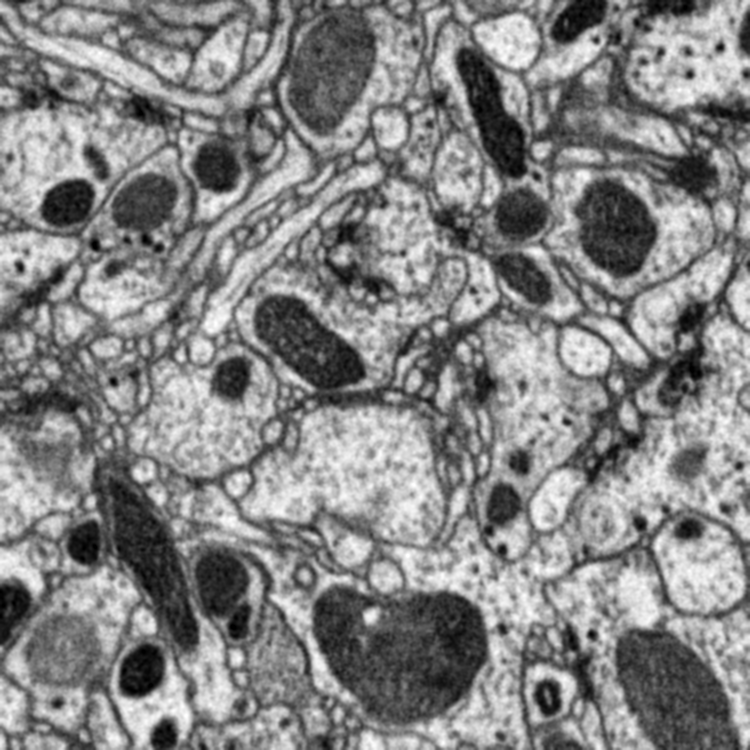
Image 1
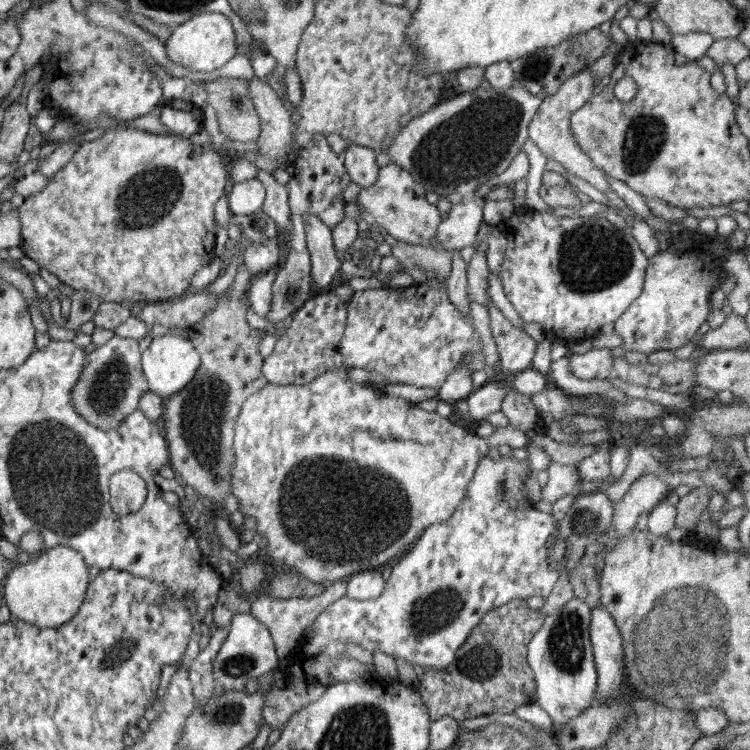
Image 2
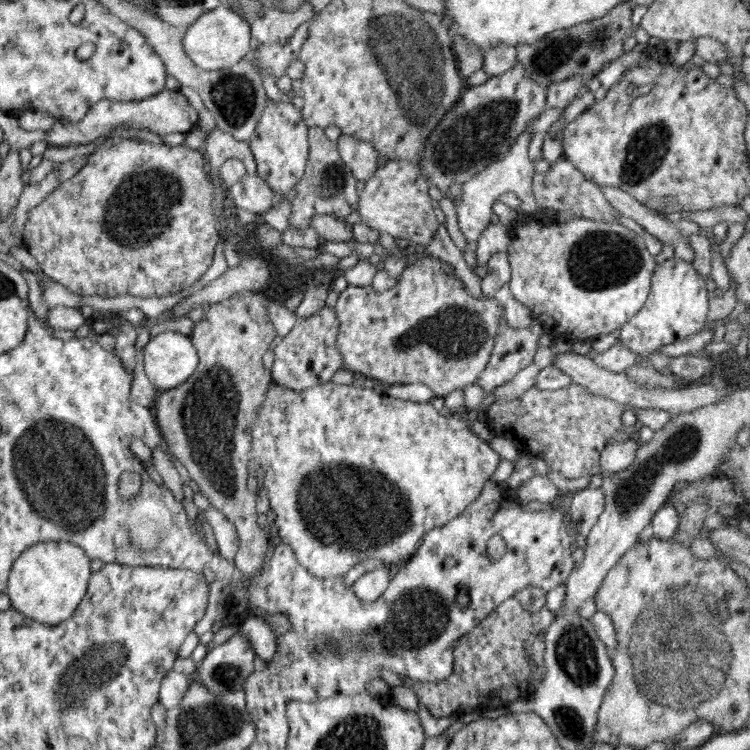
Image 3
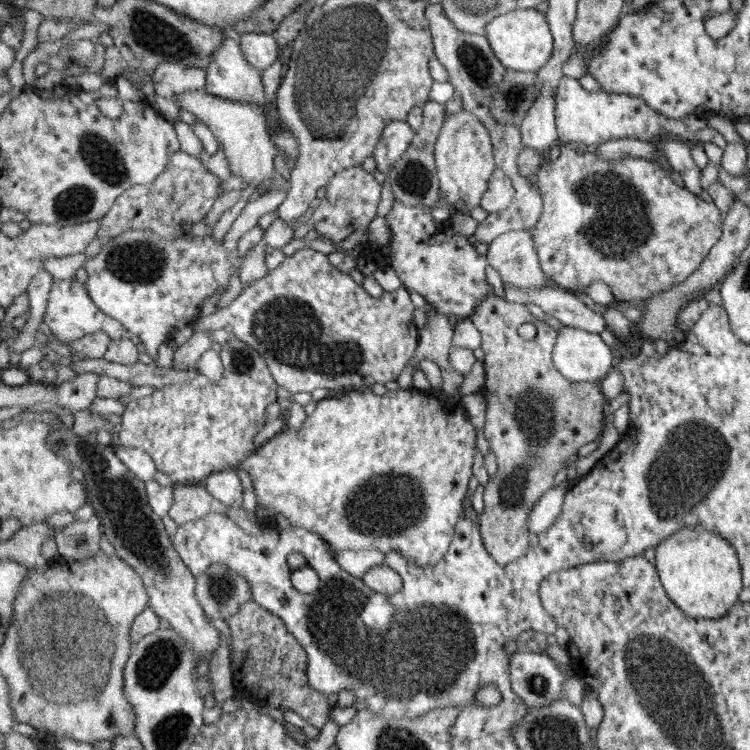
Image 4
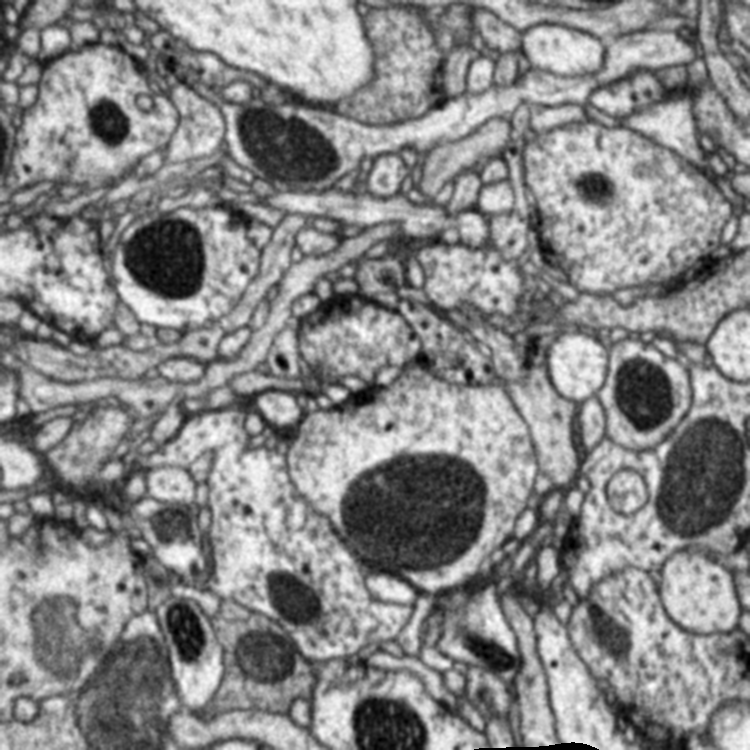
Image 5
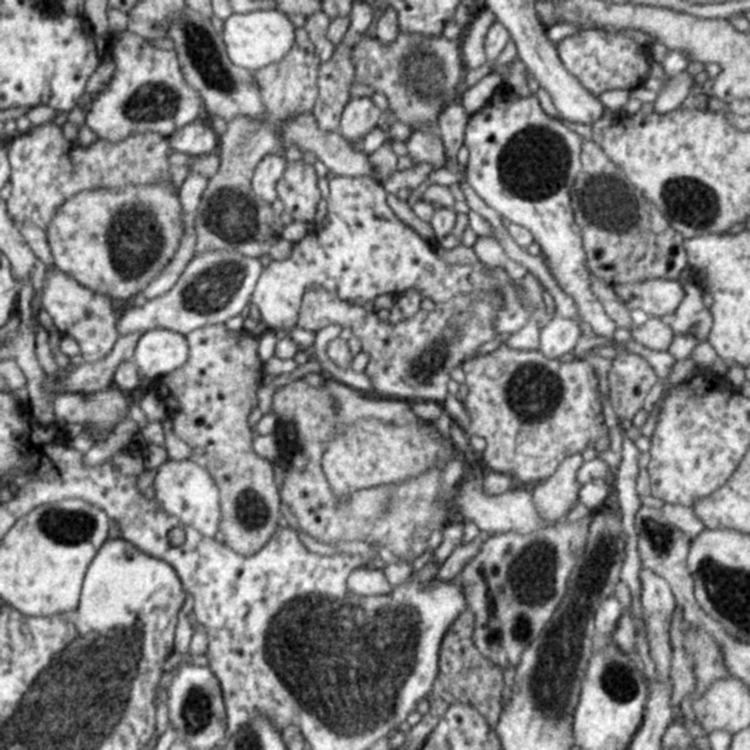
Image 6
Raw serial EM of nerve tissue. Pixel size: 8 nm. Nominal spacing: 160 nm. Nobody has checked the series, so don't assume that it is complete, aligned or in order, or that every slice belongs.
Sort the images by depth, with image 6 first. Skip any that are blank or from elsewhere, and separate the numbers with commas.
6, 1, 4, 3, 2, 5

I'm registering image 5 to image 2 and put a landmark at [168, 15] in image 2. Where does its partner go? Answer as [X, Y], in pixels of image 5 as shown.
[581, 15]

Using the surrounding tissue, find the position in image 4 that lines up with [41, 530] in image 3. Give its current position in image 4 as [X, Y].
[708, 530]

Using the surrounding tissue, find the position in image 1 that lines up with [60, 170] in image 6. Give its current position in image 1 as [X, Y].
[689, 170]

